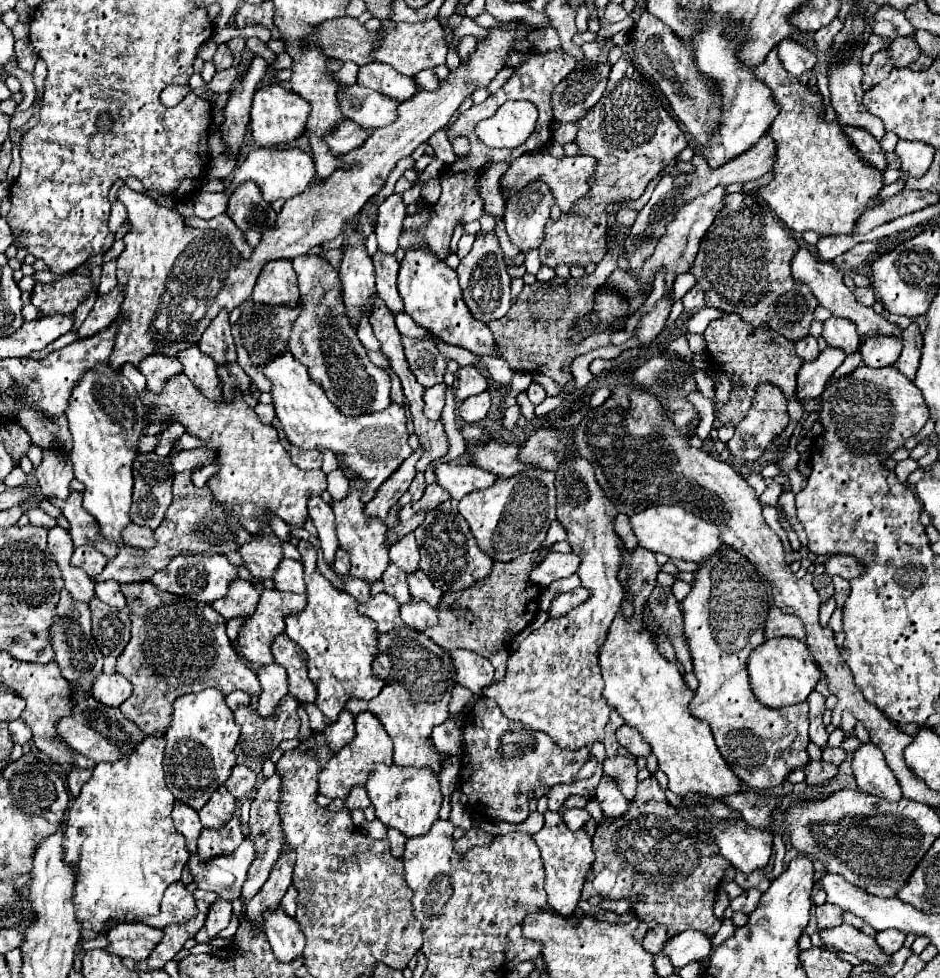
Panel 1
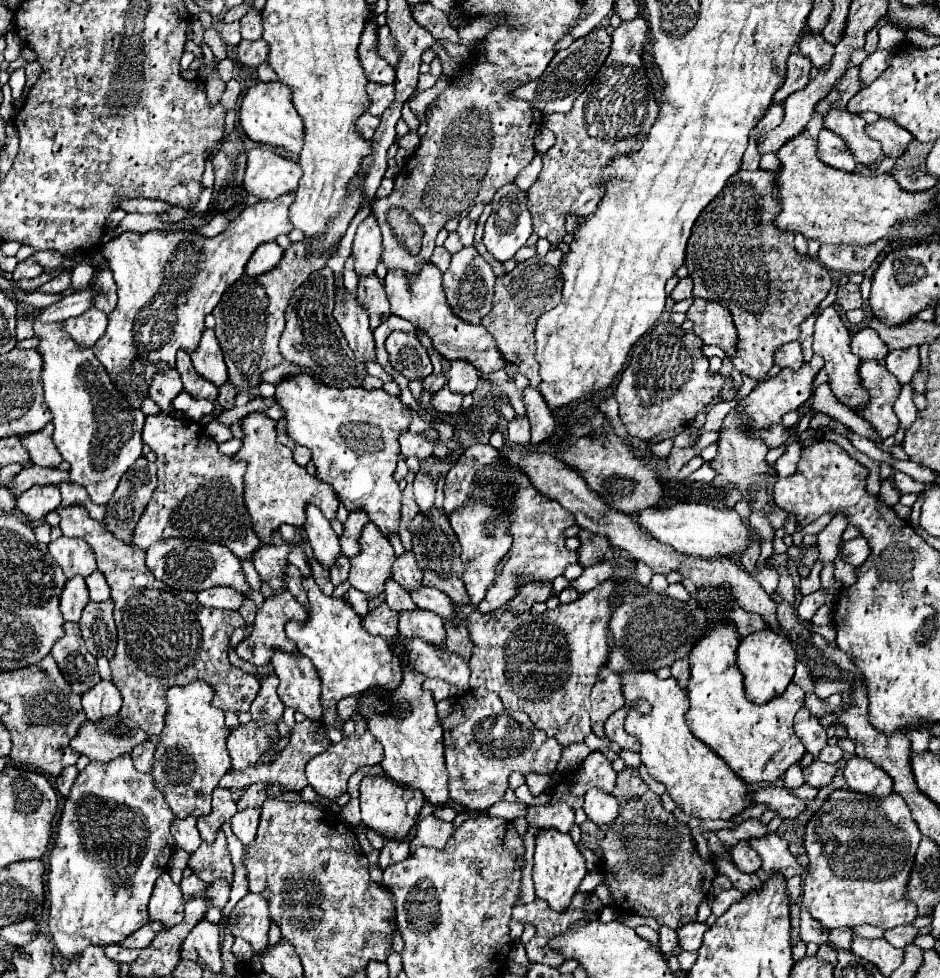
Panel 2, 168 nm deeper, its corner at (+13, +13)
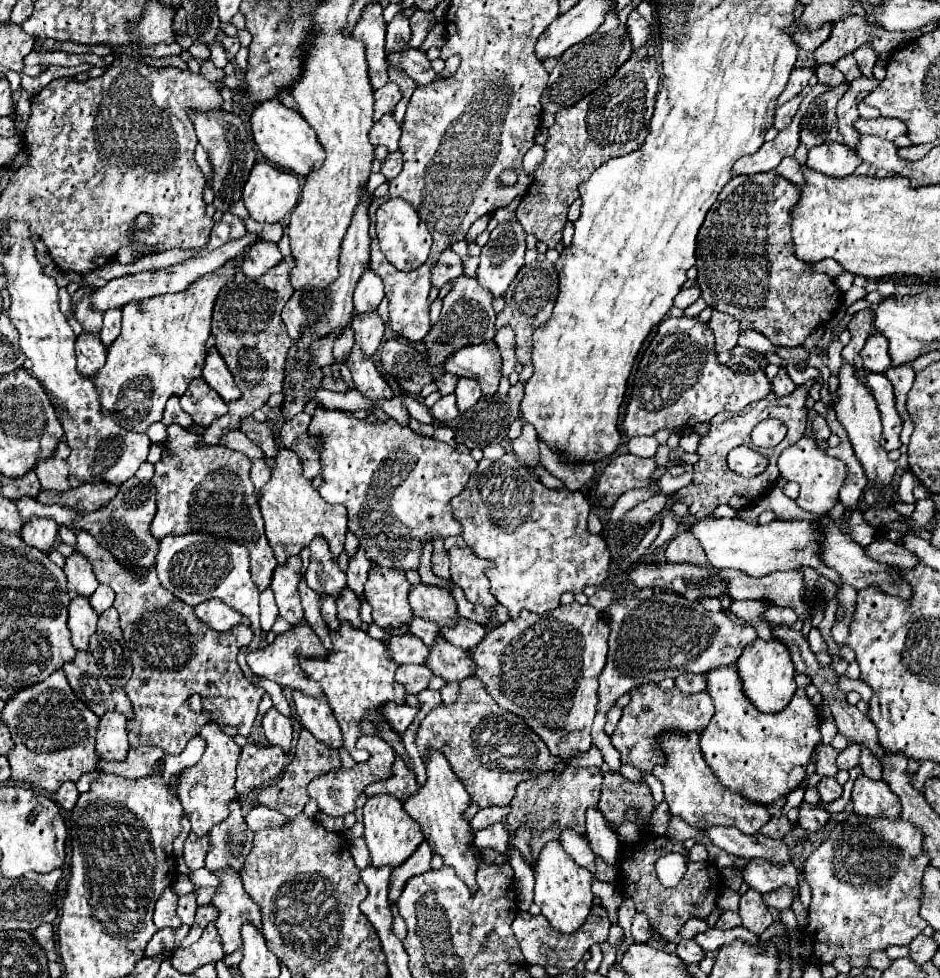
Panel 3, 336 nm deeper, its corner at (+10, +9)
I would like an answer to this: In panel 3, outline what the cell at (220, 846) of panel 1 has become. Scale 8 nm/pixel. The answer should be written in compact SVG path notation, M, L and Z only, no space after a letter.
M226 868L226 872L220 872L218 878L220 886L214 896L218 918L214 924L218 928L222 948L228 956L242 948L242 934L240 934L242 926L252 924L258 930L262 930L262 918L260 918L260 908L244 892L238 872Z

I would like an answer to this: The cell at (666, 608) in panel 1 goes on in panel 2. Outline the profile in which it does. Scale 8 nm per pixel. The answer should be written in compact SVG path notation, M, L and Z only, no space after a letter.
M675 660L671 666L671 674L681 682L681 688L685 688L687 680L689 680L689 662L687 660Z

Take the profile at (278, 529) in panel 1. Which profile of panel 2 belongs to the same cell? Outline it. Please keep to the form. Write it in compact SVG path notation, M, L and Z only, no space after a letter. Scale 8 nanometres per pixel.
M279 526L279 530L277 530L279 534L281 534L281 538L285 540L285 542L291 542L291 544L297 544L301 538L305 538L305 532L303 530L297 530L297 528L293 528L293 526Z

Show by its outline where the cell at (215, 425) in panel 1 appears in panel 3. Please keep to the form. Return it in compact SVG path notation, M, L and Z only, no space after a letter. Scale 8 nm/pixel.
M278 450L276 468L272 470L272 480L264 486L264 496L260 498L260 512L266 524L266 538L274 550L278 564L284 564L290 556L300 554L302 548L310 546L312 538L322 536L332 552L336 562L344 550L346 540L346 512L344 506L332 506L322 500L318 490L312 488L312 482L302 474L302 462L294 452Z

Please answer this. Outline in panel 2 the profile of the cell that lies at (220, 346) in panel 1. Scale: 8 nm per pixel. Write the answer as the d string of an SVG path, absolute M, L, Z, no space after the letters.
M211 328L203 330L199 346L191 354L195 370L205 376L215 386L223 384L227 380L227 368L223 362L223 352L219 348L219 340Z

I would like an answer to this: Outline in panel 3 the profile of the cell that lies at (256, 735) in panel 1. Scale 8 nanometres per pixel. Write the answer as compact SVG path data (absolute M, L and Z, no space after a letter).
M246 744L240 752L236 790L240 796L248 796L258 788L270 786L284 772L286 756L282 748Z

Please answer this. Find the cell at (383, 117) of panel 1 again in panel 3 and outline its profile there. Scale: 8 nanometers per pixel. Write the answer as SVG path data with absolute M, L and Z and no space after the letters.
M388 82L384 88L380 88L380 90L374 92L374 98L376 98L376 104L374 104L374 120L378 122L384 114L388 114L388 112L394 110L394 106L402 98L402 92L400 92L398 84Z

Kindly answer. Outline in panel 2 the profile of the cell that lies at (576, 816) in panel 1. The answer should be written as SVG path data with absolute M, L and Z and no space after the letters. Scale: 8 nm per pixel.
M559 800L557 804L545 804L545 806L529 806L527 808L527 822L535 828L557 828L569 832L573 826L575 810Z

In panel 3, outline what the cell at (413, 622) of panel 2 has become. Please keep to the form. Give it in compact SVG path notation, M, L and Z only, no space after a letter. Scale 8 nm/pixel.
M436 640L434 648L428 656L428 668L432 668L434 676L444 678L446 682L462 682L468 676L474 676L474 660L470 652L448 644L446 640Z

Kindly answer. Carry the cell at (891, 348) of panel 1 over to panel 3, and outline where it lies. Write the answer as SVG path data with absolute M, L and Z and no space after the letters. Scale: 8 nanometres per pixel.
M882 334L868 336L860 356L864 360L864 370L866 372L880 372L880 374L884 374L892 366L892 360L888 356L888 340Z

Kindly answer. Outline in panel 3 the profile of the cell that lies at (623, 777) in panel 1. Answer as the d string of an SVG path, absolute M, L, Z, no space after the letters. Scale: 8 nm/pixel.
M566 766L560 776L552 772L532 776L526 782L520 782L516 788L516 798L510 804L508 816L502 820L510 832L506 852L494 852L490 848L482 848L482 860L486 864L506 864L510 862L512 850L518 850L528 866L534 866L542 848L550 840L560 840L562 830L572 828L580 836L584 836L584 812L588 808L598 808L602 786L600 768L582 768L582 766Z

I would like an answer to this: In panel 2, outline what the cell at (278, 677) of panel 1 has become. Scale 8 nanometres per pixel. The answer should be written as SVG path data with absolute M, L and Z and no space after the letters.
M265 674L261 678L261 688L249 710L253 720L257 720L259 724L283 718L285 706L281 704L281 700L277 696L277 684L279 684L279 678L275 674Z

